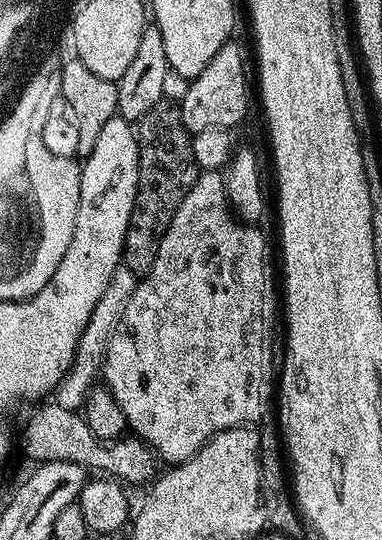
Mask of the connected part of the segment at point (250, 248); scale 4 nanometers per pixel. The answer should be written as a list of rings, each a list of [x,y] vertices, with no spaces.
[[[218,170],[203,171],[200,178],[194,184],[194,188],[190,188],[190,192],[186,192],[186,200],[182,200],[182,204],[178,208],[174,220],[170,220],[170,228],[166,232],[166,236],[162,236],[162,244],[158,248],[158,260],[154,260],[154,268],[150,268],[150,272],[143,275],[143,277],[137,281],[134,296],[130,296],[126,308],[120,314],[120,321],[116,323],[112,331],[112,337],[108,339],[108,348],[104,355],[104,365],[102,367],[103,385],[112,394],[112,398],[118,404],[118,408],[120,408],[126,416],[128,430],[141,442],[151,447],[163,461],[165,458],[168,464],[187,462],[188,459],[193,458],[215,434],[221,434],[223,430],[233,430],[236,426],[248,426],[249,424],[259,423],[259,416],[261,415],[261,411],[264,411],[264,405],[268,401],[268,396],[274,392],[274,370],[272,374],[272,270],[268,267],[268,242],[264,239],[263,232],[255,230],[252,226],[255,225],[249,224],[244,220],[238,220],[237,215],[230,209],[225,175]]]

